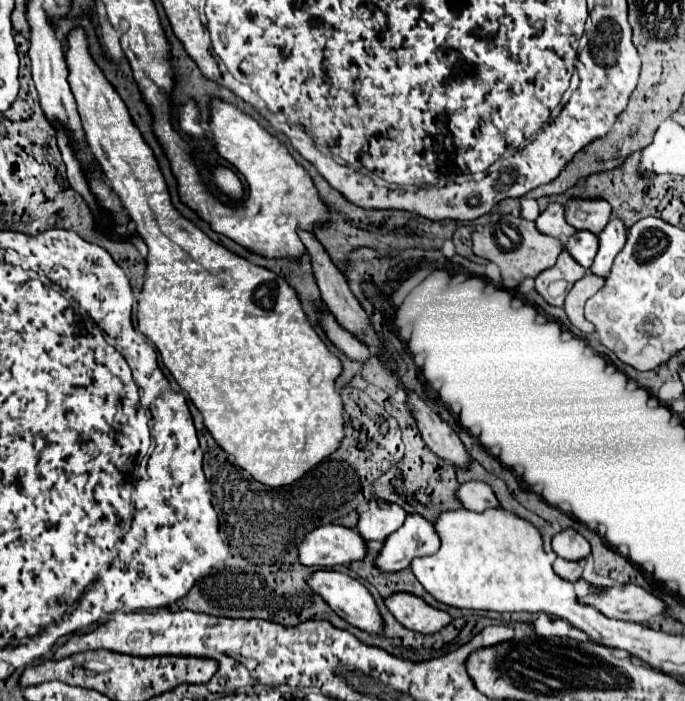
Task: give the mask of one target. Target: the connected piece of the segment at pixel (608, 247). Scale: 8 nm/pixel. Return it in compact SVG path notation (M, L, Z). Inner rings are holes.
M612 218L606 224L606 228L598 234L598 240L600 240L600 248L598 248L598 254L588 270L590 270L590 274L606 278L616 254L620 252L620 248L624 248L624 242L626 242L624 224L618 218Z

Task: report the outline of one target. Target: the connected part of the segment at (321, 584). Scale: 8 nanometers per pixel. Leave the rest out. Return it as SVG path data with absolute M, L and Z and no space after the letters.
M318 570L314 572L310 578L308 578L308 586L314 594L322 596L330 608L342 616L342 620L346 620L348 624L368 632L368 634L382 634L382 628L384 628L384 620L378 612L378 606L372 598L372 594L368 592L366 586L362 586L356 578L350 578L348 574L342 574L342 572L330 572L330 570Z

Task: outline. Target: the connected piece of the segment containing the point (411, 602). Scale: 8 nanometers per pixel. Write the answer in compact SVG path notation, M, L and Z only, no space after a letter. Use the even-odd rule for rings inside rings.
M412 594L390 596L386 598L386 606L402 626L420 634L436 634L452 622L448 612L432 608Z

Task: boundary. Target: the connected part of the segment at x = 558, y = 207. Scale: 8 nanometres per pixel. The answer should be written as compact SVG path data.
M548 204L548 208L536 218L536 228L546 234L560 240L568 240L576 230L566 222L564 218L564 206L562 204Z

